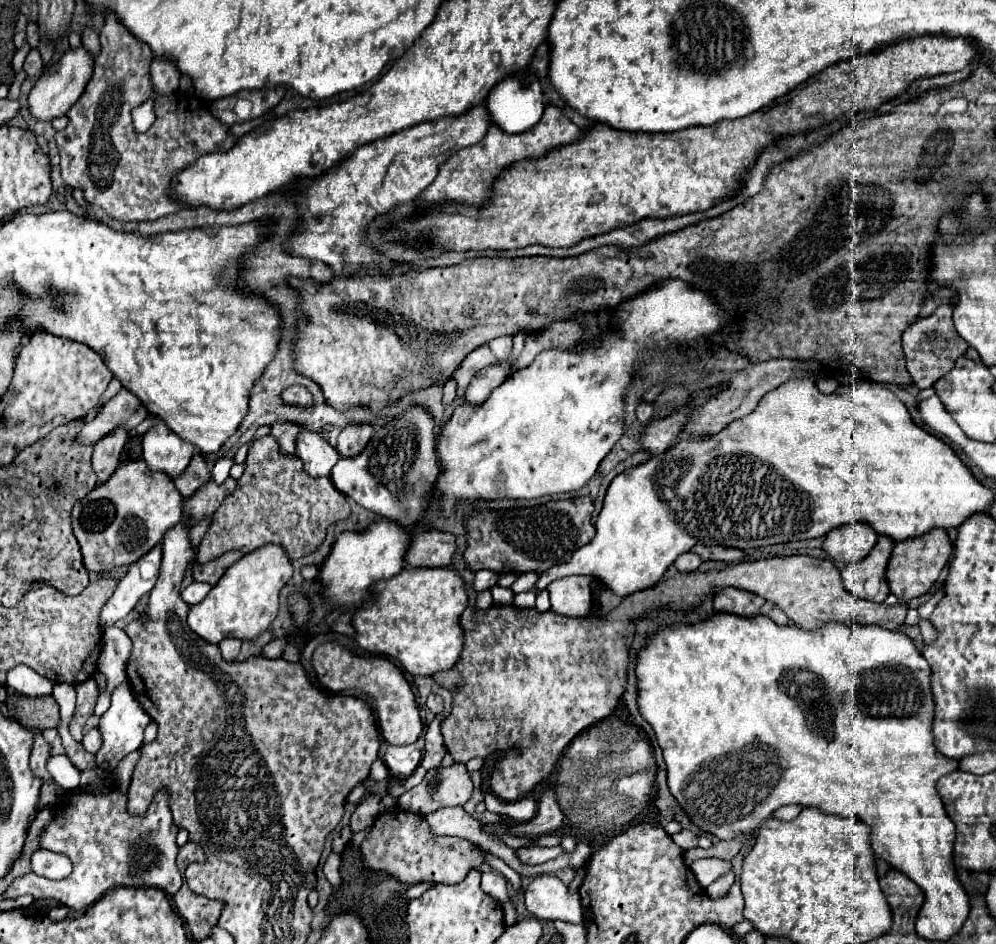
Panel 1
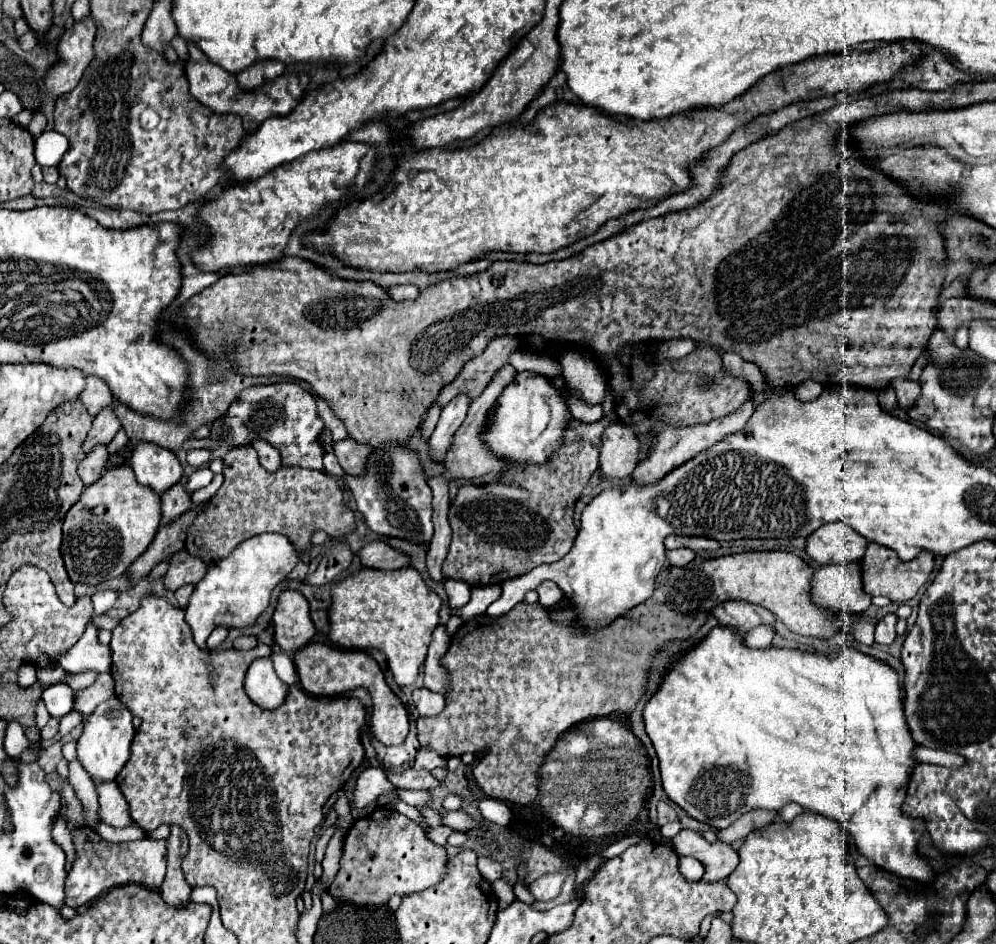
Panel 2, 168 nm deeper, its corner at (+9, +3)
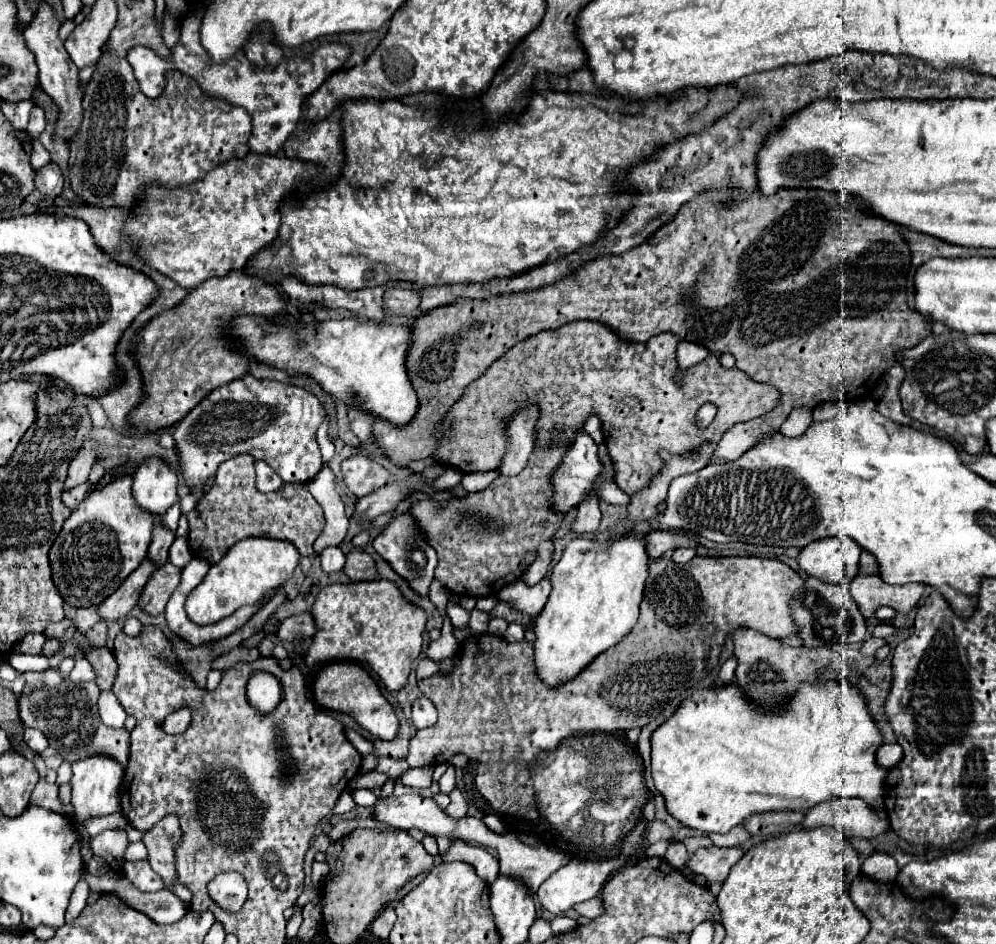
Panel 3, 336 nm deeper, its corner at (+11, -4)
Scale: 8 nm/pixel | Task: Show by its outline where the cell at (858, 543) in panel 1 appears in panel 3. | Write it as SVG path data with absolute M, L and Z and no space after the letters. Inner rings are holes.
M847 536L821 538L807 544L797 562L807 576L823 582L849 584L859 572L861 546Z

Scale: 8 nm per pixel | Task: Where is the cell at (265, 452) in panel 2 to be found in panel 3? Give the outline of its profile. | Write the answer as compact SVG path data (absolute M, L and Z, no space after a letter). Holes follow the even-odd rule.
M257 460L257 462L255 462L255 468L257 468L257 488L259 488L261 492L279 490L279 486L283 484L283 480L279 478L277 472L271 472L273 468L271 468L265 460Z

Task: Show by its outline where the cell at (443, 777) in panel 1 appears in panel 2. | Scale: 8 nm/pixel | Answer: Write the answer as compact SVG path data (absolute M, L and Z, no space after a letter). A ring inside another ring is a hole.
M403 771L403 773L387 773L387 779L395 787L405 789L433 789L437 787L437 779L429 771Z

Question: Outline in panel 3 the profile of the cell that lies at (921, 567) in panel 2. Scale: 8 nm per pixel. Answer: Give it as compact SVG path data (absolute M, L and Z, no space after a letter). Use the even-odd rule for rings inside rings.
M861 552L859 574L851 580L849 592L859 604L859 610L865 618L871 618L879 606L891 606L893 610L907 614L917 606L925 586L923 584L903 584L891 586L879 576L879 564L869 552Z

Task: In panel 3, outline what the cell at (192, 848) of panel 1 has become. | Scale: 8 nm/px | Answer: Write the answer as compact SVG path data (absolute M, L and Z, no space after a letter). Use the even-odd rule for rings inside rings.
M165 816L155 828L143 834L143 844L149 850L147 860L151 862L151 868L159 872L167 890L173 890L173 884L175 884L175 876L177 876L175 848L181 842L181 836L183 832L175 816Z

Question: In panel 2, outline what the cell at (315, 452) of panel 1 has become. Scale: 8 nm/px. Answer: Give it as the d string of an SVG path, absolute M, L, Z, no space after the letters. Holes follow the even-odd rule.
M273 383L273 385L255 385L243 389L237 401L229 405L223 419L225 441L233 447L243 447L253 443L253 439L265 439L275 449L279 449L283 467L307 467L323 469L323 447L319 435L323 431L323 421L317 413L317 403L313 393L303 389L297 383Z

